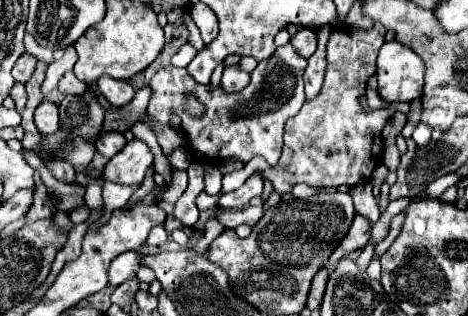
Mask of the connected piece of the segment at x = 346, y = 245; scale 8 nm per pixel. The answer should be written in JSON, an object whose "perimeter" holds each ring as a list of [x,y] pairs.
{"perimeter":[[[356,214],[354,222],[352,222],[352,226],[350,226],[350,230],[348,230],[348,234],[346,234],[344,240],[334,248],[332,256],[328,258],[328,264],[336,264],[342,256],[348,256],[350,252],[364,248],[366,242],[368,242],[368,238],[370,238],[370,224],[368,224],[366,218],[362,218],[360,214]]]}

